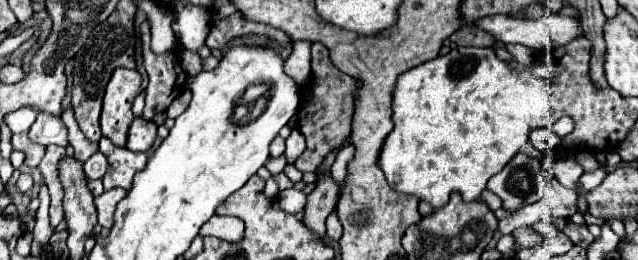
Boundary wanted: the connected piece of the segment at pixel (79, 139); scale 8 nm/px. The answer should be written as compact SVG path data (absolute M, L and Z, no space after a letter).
M71 107L63 109L61 119L65 121L65 125L67 125L67 129L69 129L69 141L71 141L71 147L75 149L75 155L73 155L73 157L77 157L77 161L87 161L95 151L99 151L99 143L89 141L89 139L81 133L81 129L79 129L75 117L73 117L73 109L71 109Z

